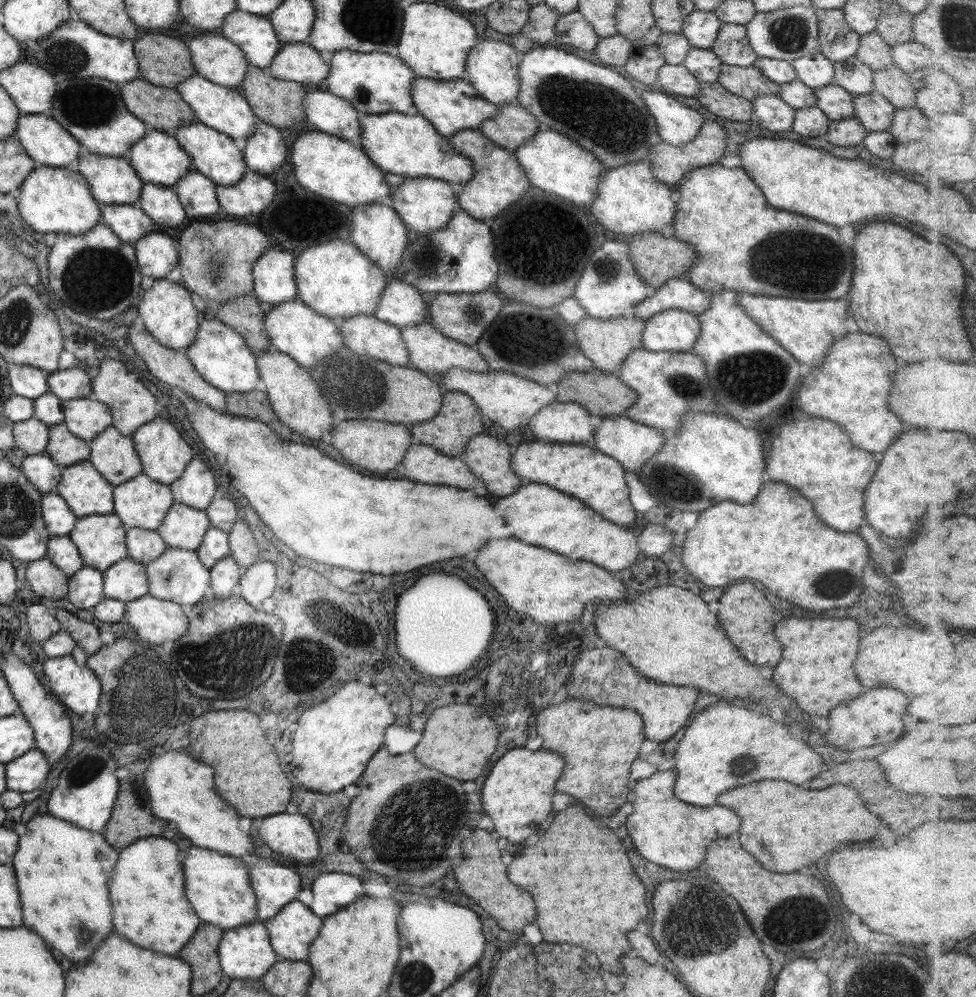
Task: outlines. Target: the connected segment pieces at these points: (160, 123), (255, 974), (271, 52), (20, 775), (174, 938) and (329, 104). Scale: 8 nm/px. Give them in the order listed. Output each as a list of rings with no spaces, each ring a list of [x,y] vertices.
[[[136,78],[131,82],[119,85],[119,92],[126,109],[135,118],[141,119],[148,128],[173,134],[176,128],[197,121],[191,107],[181,98],[181,95],[175,89],[155,86],[141,78]]]
[[[258,921],[224,931],[218,944],[220,969],[230,979],[260,979],[276,960],[266,928]]]
[[[237,8],[224,18],[217,33],[235,44],[249,64],[259,69],[269,66],[281,47],[267,16],[255,16]]]
[[[35,748],[4,764],[7,789],[19,793],[31,792],[44,783],[51,764],[45,755]]]
[[[138,838],[118,853],[109,882],[115,932],[145,950],[169,956],[177,956],[201,922],[185,898],[185,875],[177,856],[182,844],[177,846],[165,838]]]
[[[319,88],[306,93],[301,104],[306,116],[305,122],[311,122],[317,131],[360,147],[360,114],[349,106],[349,102]]]

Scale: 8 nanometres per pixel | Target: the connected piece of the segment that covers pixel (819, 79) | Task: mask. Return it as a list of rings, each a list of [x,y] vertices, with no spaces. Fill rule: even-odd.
[[[818,52],[796,58],[790,63],[796,78],[810,89],[835,84],[833,63]]]

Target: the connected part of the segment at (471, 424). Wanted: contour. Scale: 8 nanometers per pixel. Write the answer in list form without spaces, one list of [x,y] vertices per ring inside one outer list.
[[[443,391],[438,413],[425,422],[410,424],[409,429],[413,442],[430,446],[439,454],[459,456],[471,437],[483,433],[483,419],[484,416],[469,396],[460,392]]]

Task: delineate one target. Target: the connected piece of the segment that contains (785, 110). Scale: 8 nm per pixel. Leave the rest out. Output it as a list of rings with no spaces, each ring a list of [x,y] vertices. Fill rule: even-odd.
[[[759,95],[752,100],[752,112],[753,124],[761,124],[771,132],[785,132],[792,127],[795,109],[787,106],[779,96]]]

